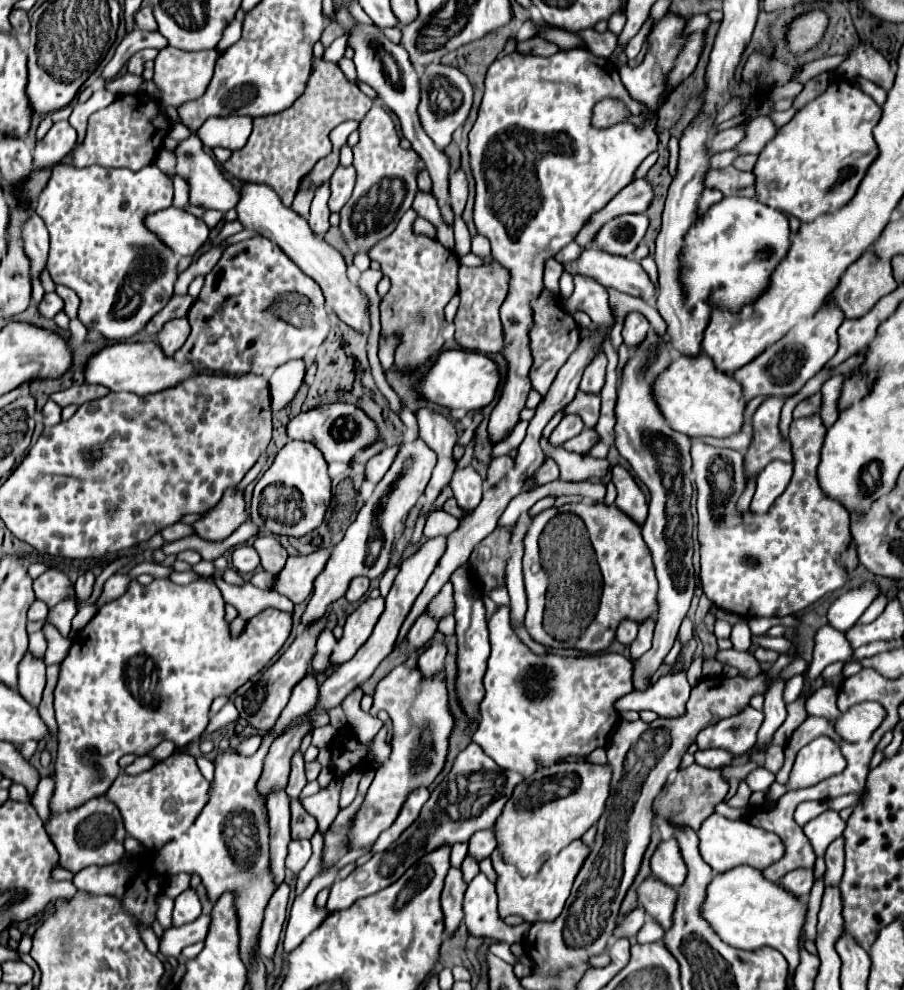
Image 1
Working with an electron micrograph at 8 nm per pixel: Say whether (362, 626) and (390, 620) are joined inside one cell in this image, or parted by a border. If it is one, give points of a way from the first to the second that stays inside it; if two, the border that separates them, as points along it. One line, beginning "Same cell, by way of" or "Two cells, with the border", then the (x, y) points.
Two cells, with the border (340, 665), (351, 660), (359, 651), (359, 648), (369, 639), (381, 614), (384, 612), (385, 599)

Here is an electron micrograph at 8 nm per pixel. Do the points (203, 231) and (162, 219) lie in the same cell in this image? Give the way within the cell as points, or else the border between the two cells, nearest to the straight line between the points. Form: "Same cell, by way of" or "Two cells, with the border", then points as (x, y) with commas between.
Same cell, by way of (190, 224)

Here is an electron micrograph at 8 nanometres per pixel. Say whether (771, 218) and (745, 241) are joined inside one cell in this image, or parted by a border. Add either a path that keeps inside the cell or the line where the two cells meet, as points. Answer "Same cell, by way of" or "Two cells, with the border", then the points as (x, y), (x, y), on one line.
Same cell, by way of (758, 229)

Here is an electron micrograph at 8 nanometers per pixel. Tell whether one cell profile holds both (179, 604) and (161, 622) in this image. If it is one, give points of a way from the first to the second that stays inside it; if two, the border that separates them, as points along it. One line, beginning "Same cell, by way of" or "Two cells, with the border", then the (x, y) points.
Same cell, by way of (169, 612)

